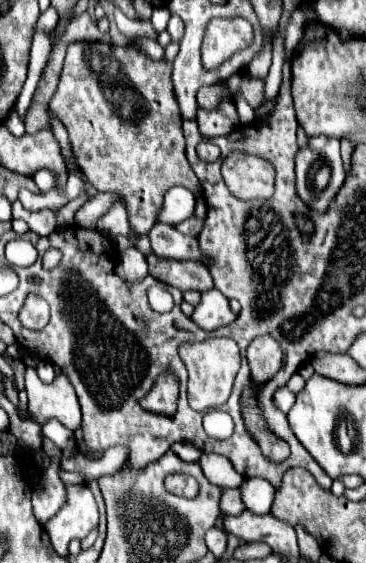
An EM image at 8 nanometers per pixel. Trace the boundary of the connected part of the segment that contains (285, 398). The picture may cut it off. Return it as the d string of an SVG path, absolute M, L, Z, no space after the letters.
M284 386L284 388L280 388L276 394L274 394L274 402L276 402L276 406L282 410L282 412L288 412L292 406L294 406L294 400L296 400L296 396Z

